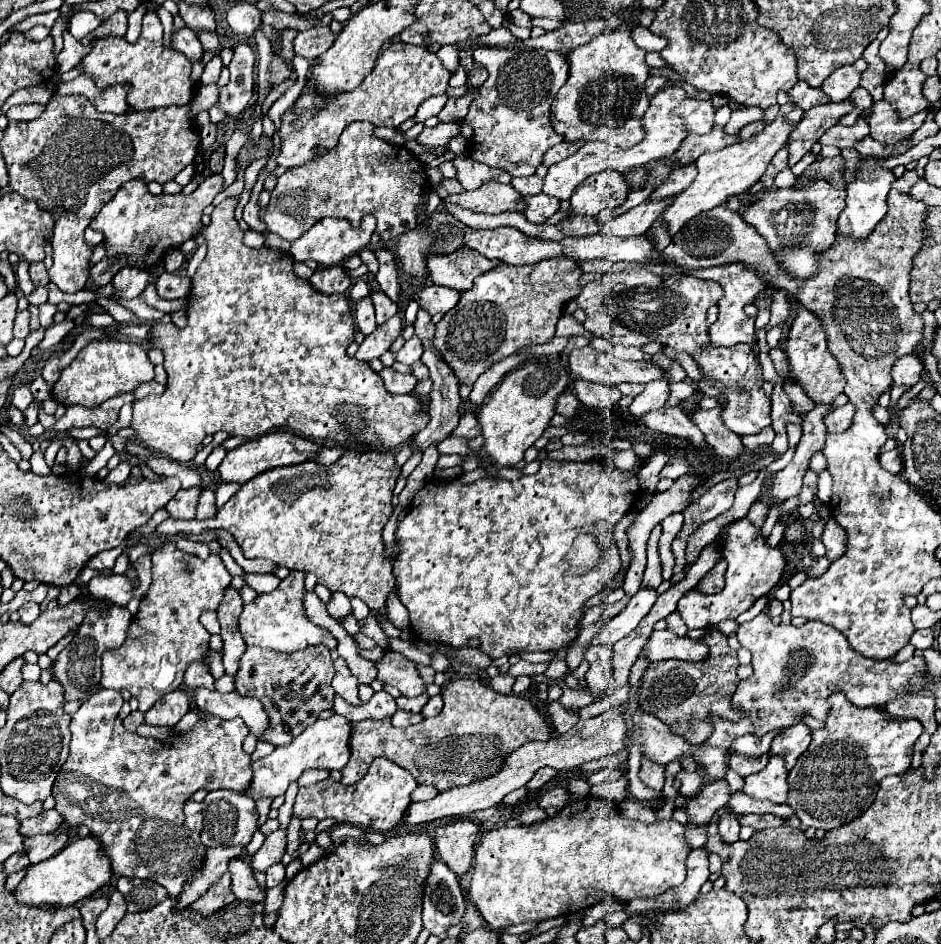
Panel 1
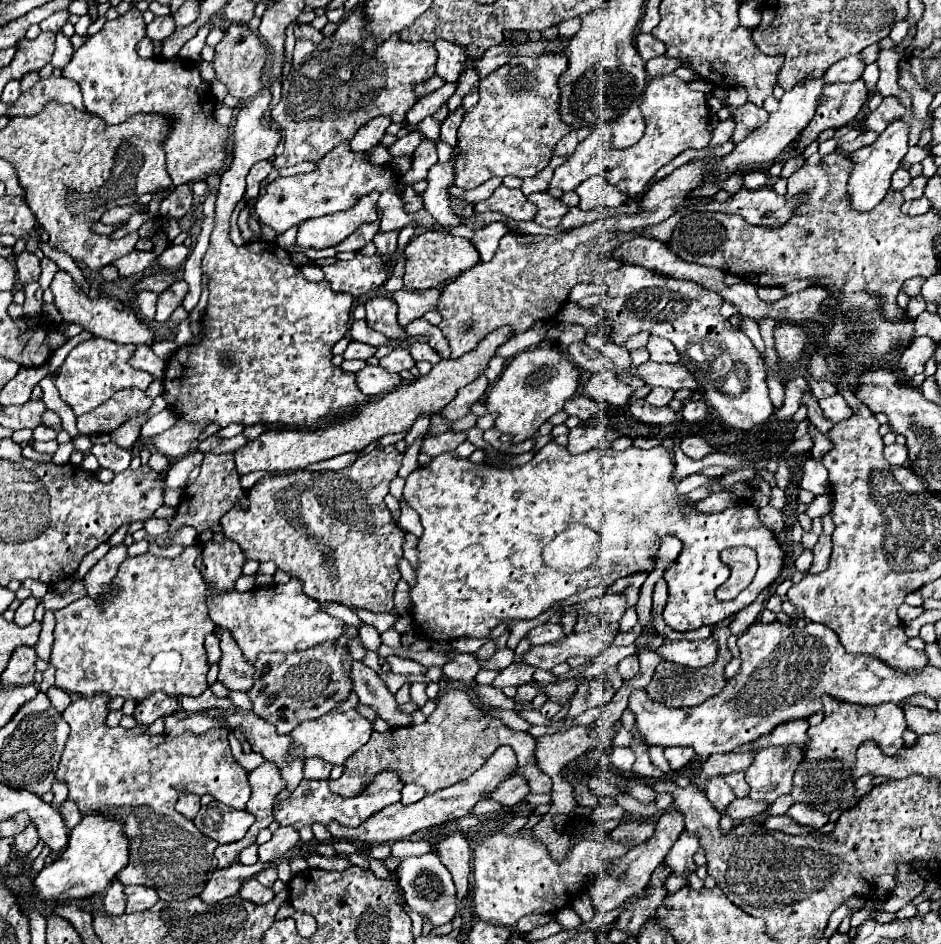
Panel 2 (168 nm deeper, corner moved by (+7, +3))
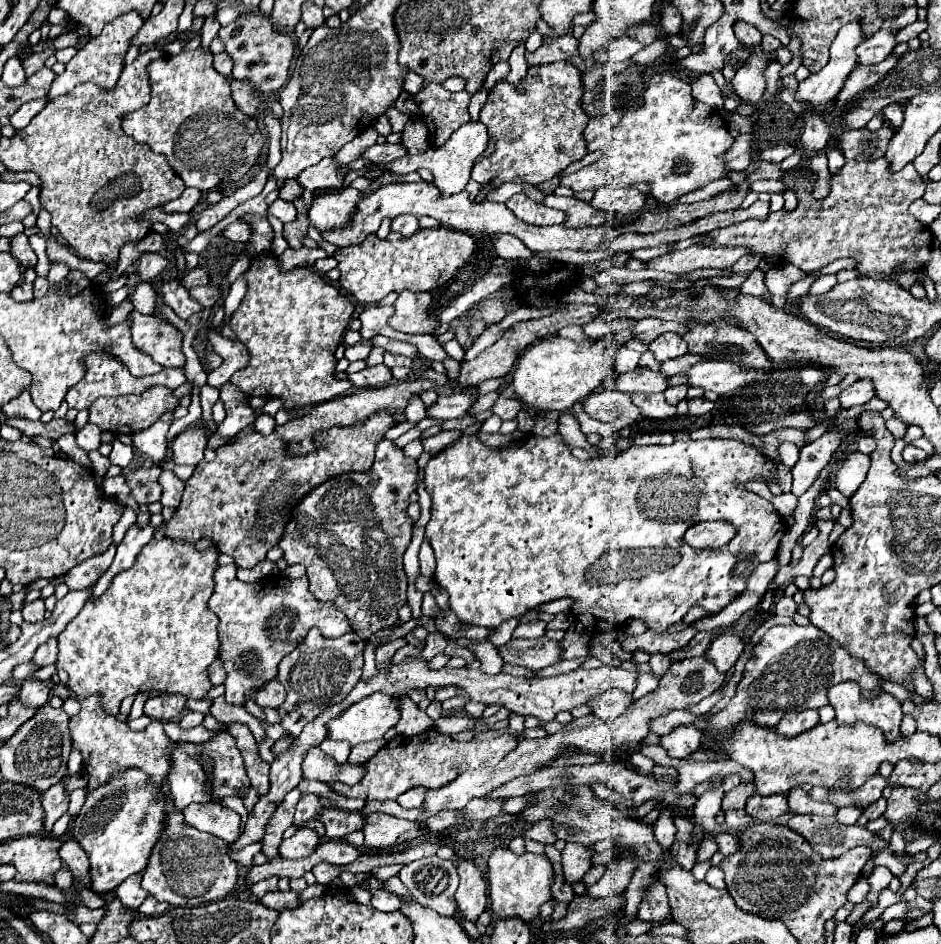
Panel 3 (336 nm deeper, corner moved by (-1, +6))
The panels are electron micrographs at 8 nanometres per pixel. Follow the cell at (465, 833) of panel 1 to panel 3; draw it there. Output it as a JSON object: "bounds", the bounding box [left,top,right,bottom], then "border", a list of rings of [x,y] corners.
{"bounds":[454,859,486,921],"border":[[[470,859],[458,863],[458,875],[460,887],[454,895],[458,911],[464,919],[476,921],[476,917],[486,909],[486,883],[482,879],[482,873]]]}

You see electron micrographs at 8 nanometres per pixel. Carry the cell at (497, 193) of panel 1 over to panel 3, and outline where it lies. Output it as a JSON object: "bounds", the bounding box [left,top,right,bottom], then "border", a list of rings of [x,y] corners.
{"bounds":[506,193,564,225],"border":[[[516,193],[506,201],[506,207],[510,207],[510,211],[530,223],[530,225],[558,225],[564,223],[564,211],[558,209],[550,209],[542,203],[532,201],[530,197],[526,197],[524,193]]]}

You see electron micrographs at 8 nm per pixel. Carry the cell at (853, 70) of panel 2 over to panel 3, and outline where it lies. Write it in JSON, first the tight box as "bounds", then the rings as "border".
{"bounds":[856,29,896,65],"border":[[[880,29],[880,33],[874,33],[870,39],[862,41],[856,47],[856,55],[858,55],[856,65],[876,65],[876,63],[884,61],[896,45],[894,35],[896,35],[896,31]]]}

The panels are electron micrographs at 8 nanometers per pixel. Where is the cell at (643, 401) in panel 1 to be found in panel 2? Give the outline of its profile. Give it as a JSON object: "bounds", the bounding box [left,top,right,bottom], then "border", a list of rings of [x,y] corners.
{"bounds":[646,388,674,406],"border":[[[652,388],[652,392],[646,396],[646,400],[652,406],[668,406],[672,398],[674,398],[674,390],[668,390],[668,388]]]}

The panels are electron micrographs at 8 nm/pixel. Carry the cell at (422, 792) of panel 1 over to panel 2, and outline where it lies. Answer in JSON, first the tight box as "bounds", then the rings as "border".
{"bounds":[400,784,426,804],"border":[[[406,784],[406,786],[402,788],[402,798],[400,798],[400,802],[402,802],[402,804],[414,804],[414,802],[422,800],[424,794],[426,794],[424,788],[420,788],[418,784]]]}

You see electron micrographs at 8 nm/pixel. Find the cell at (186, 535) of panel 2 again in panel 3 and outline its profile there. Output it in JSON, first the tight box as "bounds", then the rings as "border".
{"bounds":[208,565,354,703],"border":[[[226,565],[218,567],[214,571],[214,593],[208,601],[208,609],[214,611],[220,617],[218,625],[218,635],[220,635],[220,659],[224,661],[226,669],[226,701],[228,703],[244,703],[252,699],[252,691],[258,689],[258,685],[264,685],[264,681],[270,681],[276,677],[276,667],[284,655],[288,655],[292,649],[300,645],[300,641],[306,637],[306,633],[312,627],[318,627],[324,637],[340,637],[344,633],[354,631],[350,621],[344,617],[340,609],[332,603],[318,601],[310,591],[308,591],[308,579],[286,579],[282,575],[262,579],[258,583],[244,583],[236,577],[236,565]]]}

